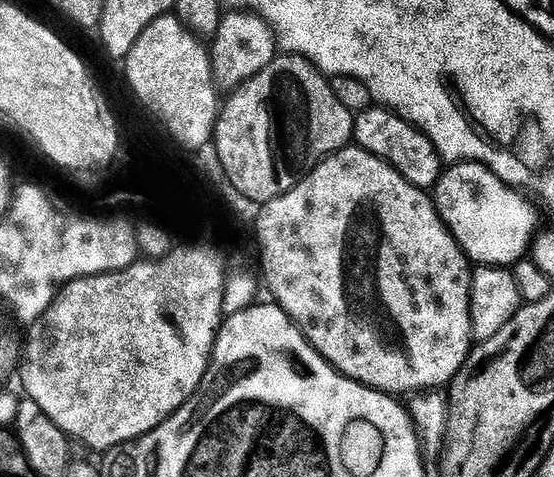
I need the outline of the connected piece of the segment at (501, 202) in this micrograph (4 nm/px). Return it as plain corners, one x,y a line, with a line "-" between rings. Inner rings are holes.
478,162
449,165
434,187
436,210
464,253
473,263
501,268
515,267
530,250
528,230
524,227
523,196
519,189
509,186

